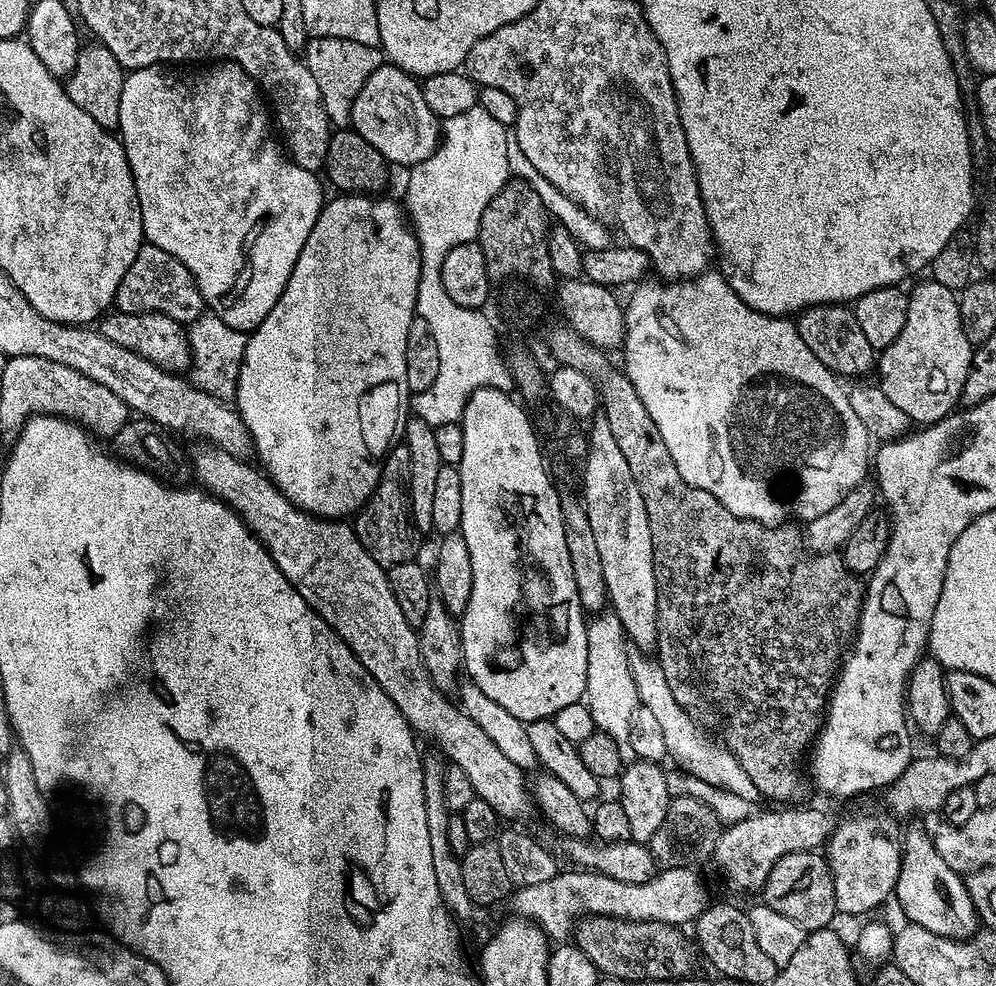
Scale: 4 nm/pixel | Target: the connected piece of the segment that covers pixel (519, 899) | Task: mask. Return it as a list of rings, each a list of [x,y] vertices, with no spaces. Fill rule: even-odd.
[[[695,867],[689,868],[665,868],[657,871],[646,882],[631,884],[630,882],[618,882],[618,878],[610,878],[606,874],[597,872],[585,872],[583,870],[560,870],[556,876],[549,878],[546,882],[538,885],[526,885],[517,887],[511,897],[512,912],[532,920],[547,934],[549,941],[564,942],[573,935],[577,920],[585,916],[617,916],[623,920],[653,920],[663,924],[674,924],[677,926],[691,925],[704,913],[704,909],[710,903],[708,888],[704,880],[699,876]]]

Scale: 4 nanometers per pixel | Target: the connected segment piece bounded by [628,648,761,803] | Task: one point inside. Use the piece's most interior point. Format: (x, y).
(691, 752)

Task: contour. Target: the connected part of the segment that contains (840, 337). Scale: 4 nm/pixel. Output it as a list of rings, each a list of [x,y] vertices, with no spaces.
[[[815,304],[812,308],[805,308],[794,320],[798,334],[802,334],[802,342],[814,350],[814,358],[822,362],[822,366],[829,368],[831,372],[839,374],[841,377],[864,378],[868,371],[875,369],[878,364],[878,352],[870,346],[870,341],[862,331],[862,326],[858,326],[858,318],[851,307],[842,304]]]

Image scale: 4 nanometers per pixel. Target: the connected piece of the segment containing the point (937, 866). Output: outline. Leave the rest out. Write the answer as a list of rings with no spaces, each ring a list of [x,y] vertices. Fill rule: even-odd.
[[[914,820],[902,836],[900,874],[894,893],[909,923],[922,926],[931,933],[951,940],[966,941],[980,930],[980,919],[970,898],[967,881],[943,861],[935,839],[924,828],[923,821]]]

